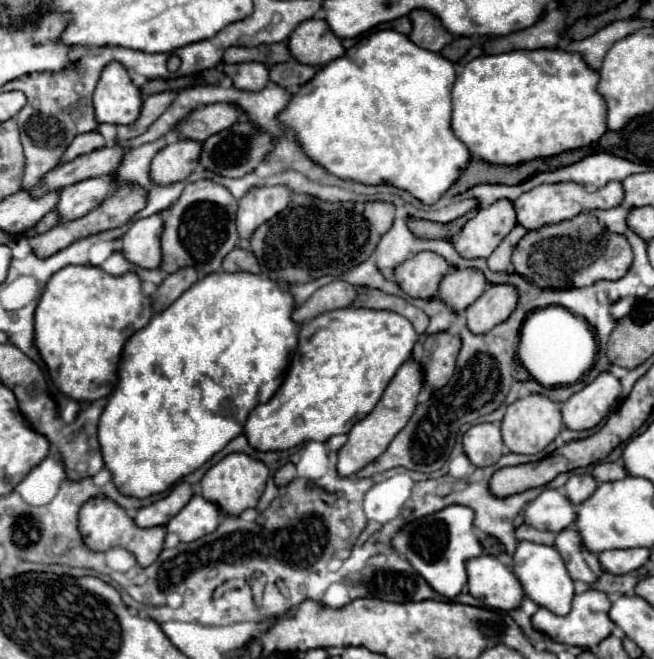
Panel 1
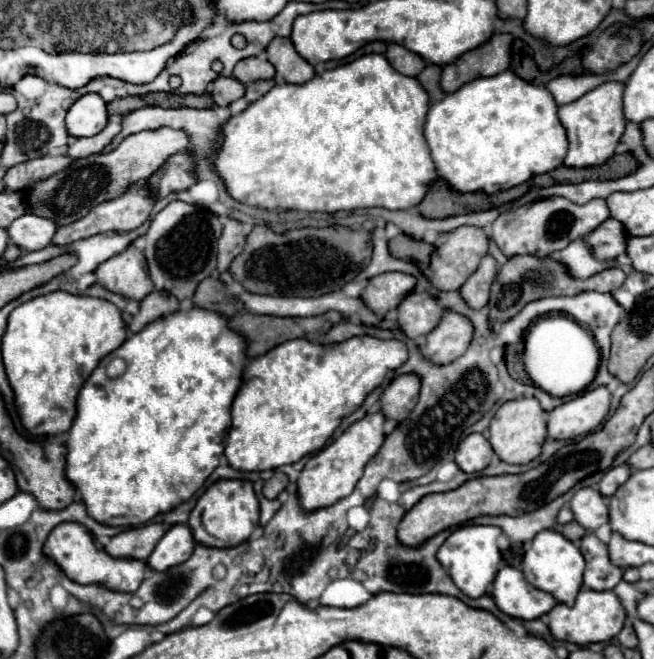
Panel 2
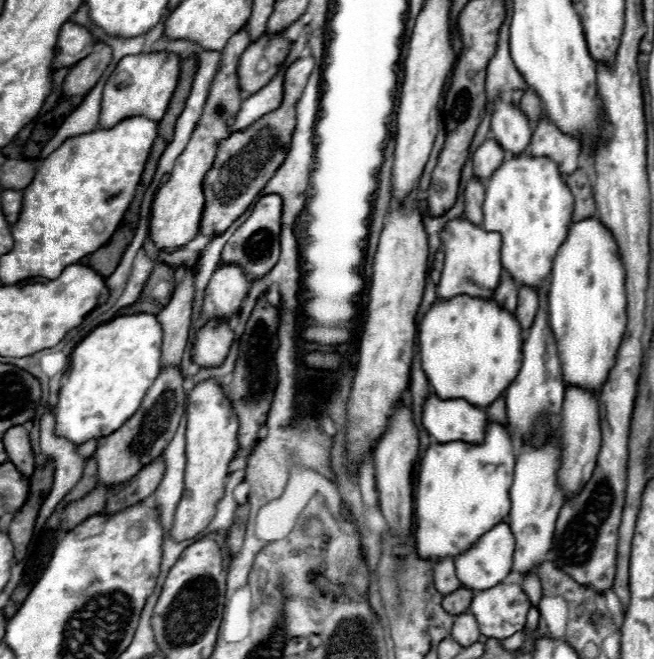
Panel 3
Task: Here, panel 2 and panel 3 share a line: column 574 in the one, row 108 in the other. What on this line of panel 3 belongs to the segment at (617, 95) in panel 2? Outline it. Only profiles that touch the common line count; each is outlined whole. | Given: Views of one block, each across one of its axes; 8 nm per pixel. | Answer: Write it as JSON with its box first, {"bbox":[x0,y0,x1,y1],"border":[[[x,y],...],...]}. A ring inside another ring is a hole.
{"bbox":[98,52,180,128],"border":[[[158,52],[158,54],[124,56],[104,86],[102,114],[98,120],[98,128],[112,128],[124,118],[132,116],[146,116],[150,120],[160,122],[176,90],[178,76],[180,76],[180,60],[174,54]]]}

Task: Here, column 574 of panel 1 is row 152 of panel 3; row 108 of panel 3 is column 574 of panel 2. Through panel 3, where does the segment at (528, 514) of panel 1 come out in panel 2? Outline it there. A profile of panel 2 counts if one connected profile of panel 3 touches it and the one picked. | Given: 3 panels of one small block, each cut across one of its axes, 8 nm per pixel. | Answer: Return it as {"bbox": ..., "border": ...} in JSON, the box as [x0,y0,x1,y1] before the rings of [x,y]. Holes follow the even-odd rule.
{"bbox":[570,488,608,532],"border":[[[580,488],[570,500],[574,520],[580,522],[588,532],[598,530],[608,522],[608,504],[596,488]]]}

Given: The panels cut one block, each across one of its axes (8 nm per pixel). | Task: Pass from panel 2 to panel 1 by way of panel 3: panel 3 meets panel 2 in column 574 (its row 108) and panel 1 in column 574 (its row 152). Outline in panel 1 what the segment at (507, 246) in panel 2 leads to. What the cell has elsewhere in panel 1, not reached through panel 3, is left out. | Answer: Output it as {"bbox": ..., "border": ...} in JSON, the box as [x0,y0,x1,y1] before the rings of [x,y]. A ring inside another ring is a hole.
{"bbox":[514,182,624,230],"border":[[[558,182],[558,184],[540,184],[540,186],[532,188],[530,192],[524,192],[514,202],[514,208],[516,208],[518,224],[522,224],[526,230],[536,230],[536,228],[542,228],[546,224],[556,224],[556,222],[570,220],[584,210],[614,208],[614,206],[622,204],[622,200],[624,200],[622,182],[610,182],[610,184],[606,184],[606,186],[602,186],[594,192],[588,192],[584,186],[580,186],[576,182]]]}

